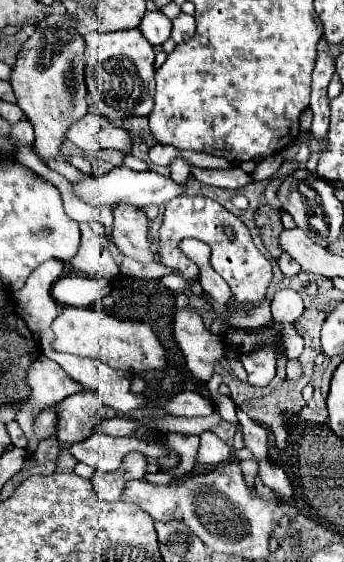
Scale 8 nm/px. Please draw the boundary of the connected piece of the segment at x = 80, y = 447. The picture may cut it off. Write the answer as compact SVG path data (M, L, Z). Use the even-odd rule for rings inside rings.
M96 430L92 436L88 436L88 440L70 444L68 450L78 462L84 462L100 472L114 472L116 468L120 468L122 458L130 450L138 450L144 456L152 456L152 458L168 456L168 450L164 448L162 442L144 442L134 436L112 438L100 430Z

